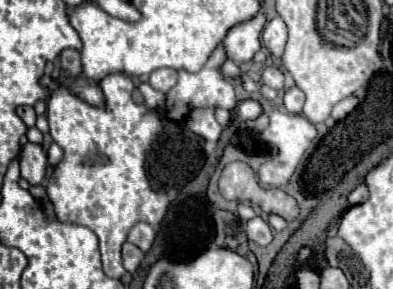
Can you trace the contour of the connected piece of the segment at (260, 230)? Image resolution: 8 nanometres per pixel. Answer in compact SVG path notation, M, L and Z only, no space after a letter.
M253 217L245 223L245 231L247 237L259 245L269 245L271 243L271 227L267 225L267 221L263 217Z

